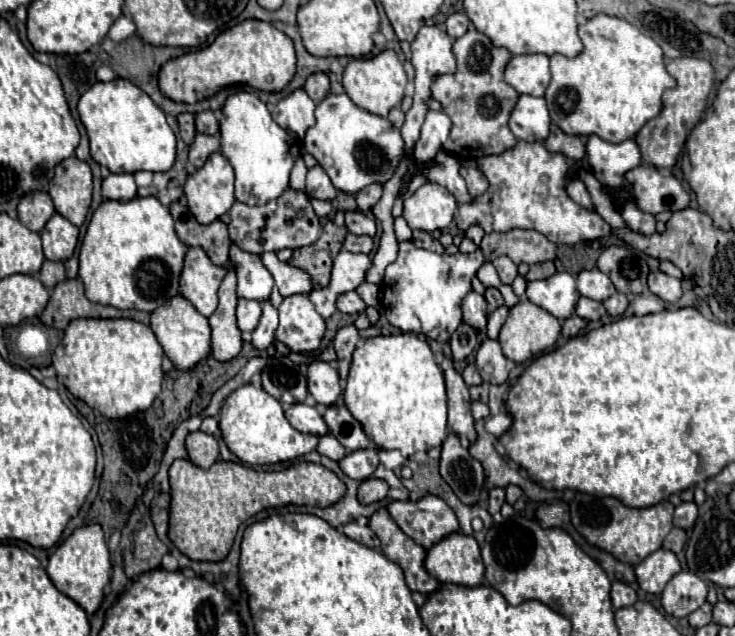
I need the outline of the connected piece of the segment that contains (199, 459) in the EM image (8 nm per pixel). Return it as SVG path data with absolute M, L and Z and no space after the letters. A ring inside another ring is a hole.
M191 432L187 436L189 460L199 468L211 468L219 460L219 444L205 432Z

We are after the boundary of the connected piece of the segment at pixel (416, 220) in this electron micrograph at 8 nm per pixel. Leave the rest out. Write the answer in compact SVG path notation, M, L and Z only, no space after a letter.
M427 182L405 200L403 218L413 230L445 230L457 210L457 200L447 188Z

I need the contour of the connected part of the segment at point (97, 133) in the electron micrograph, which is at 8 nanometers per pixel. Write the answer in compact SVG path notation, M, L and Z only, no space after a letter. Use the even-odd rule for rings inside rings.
M117 78L113 82L97 82L81 96L77 110L79 110L79 118L83 126L87 128L87 136L91 142L91 156L97 164L107 166L111 172L129 172L129 174L139 172L139 170L167 172L173 168L175 158L177 158L175 134L165 122L165 114L133 82L123 80L123 78Z

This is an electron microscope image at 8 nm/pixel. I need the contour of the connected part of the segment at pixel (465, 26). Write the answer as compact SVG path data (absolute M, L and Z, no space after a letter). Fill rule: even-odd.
M463 12L461 14L451 14L445 22L445 30L451 38L461 38L469 30L469 24L471 24L471 20L467 18L467 14L463 14Z

